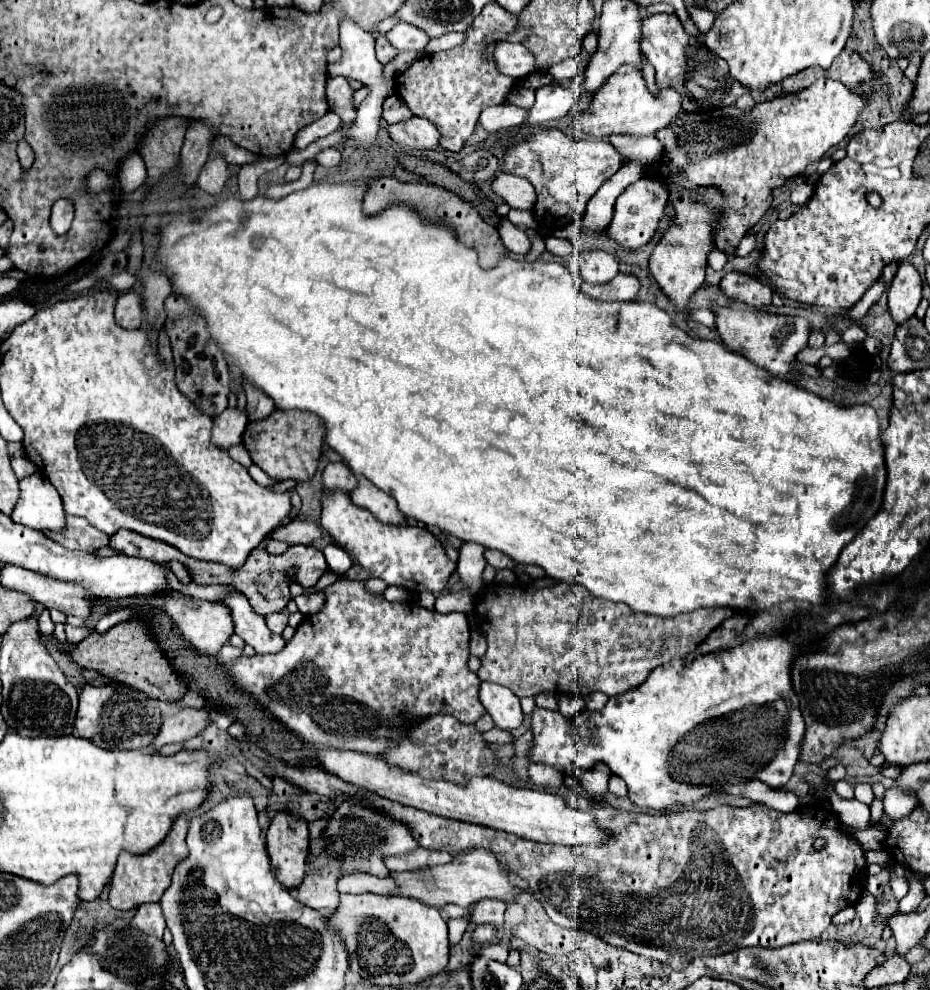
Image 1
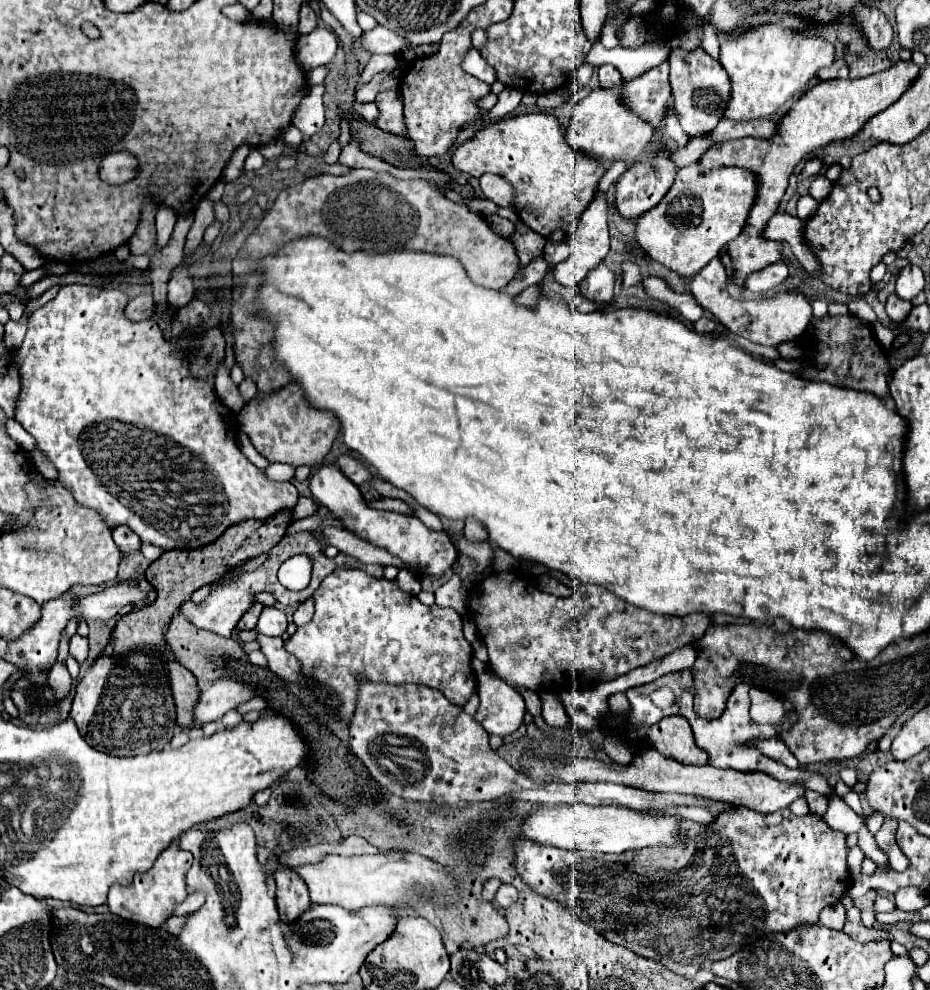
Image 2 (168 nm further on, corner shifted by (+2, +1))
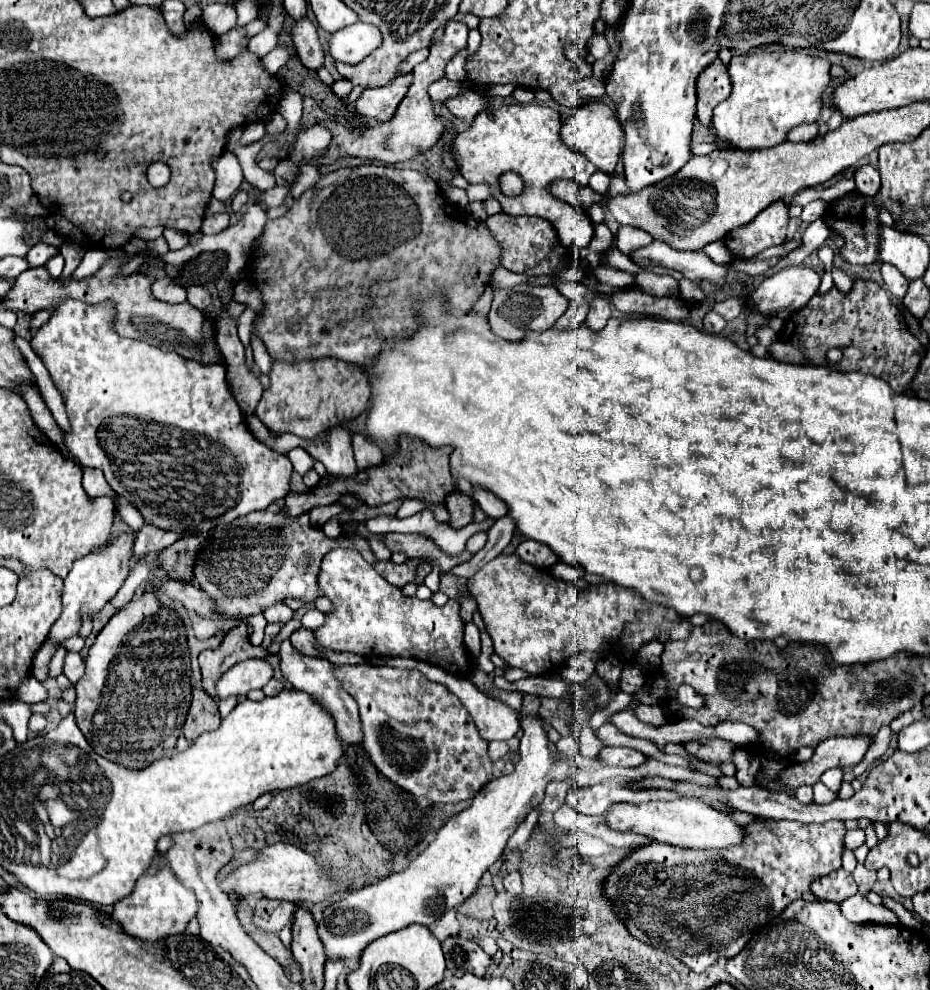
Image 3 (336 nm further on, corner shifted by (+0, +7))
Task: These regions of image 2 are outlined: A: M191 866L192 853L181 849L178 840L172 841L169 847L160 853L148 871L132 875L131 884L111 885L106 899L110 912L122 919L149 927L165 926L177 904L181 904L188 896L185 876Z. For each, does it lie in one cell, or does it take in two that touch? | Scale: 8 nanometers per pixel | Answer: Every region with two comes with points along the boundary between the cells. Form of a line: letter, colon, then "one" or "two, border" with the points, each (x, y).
A: one

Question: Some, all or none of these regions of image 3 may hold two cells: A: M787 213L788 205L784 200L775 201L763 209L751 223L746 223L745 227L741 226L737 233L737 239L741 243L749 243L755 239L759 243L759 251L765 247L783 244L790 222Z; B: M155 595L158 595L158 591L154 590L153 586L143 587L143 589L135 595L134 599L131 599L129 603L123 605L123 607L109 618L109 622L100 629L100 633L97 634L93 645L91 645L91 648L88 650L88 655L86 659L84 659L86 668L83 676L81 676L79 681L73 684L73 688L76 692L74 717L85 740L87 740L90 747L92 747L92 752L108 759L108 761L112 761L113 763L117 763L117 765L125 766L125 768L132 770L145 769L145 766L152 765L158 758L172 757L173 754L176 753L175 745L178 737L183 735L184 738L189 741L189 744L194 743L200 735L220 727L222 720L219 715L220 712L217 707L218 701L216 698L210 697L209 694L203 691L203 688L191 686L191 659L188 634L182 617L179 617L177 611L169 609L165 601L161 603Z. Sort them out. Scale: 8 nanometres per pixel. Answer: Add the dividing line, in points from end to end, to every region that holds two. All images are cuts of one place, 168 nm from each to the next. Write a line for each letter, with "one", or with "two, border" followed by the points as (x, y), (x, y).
A: one
B: two, border (193, 687), (191, 689), (190, 705), (181, 730), (182, 734)

